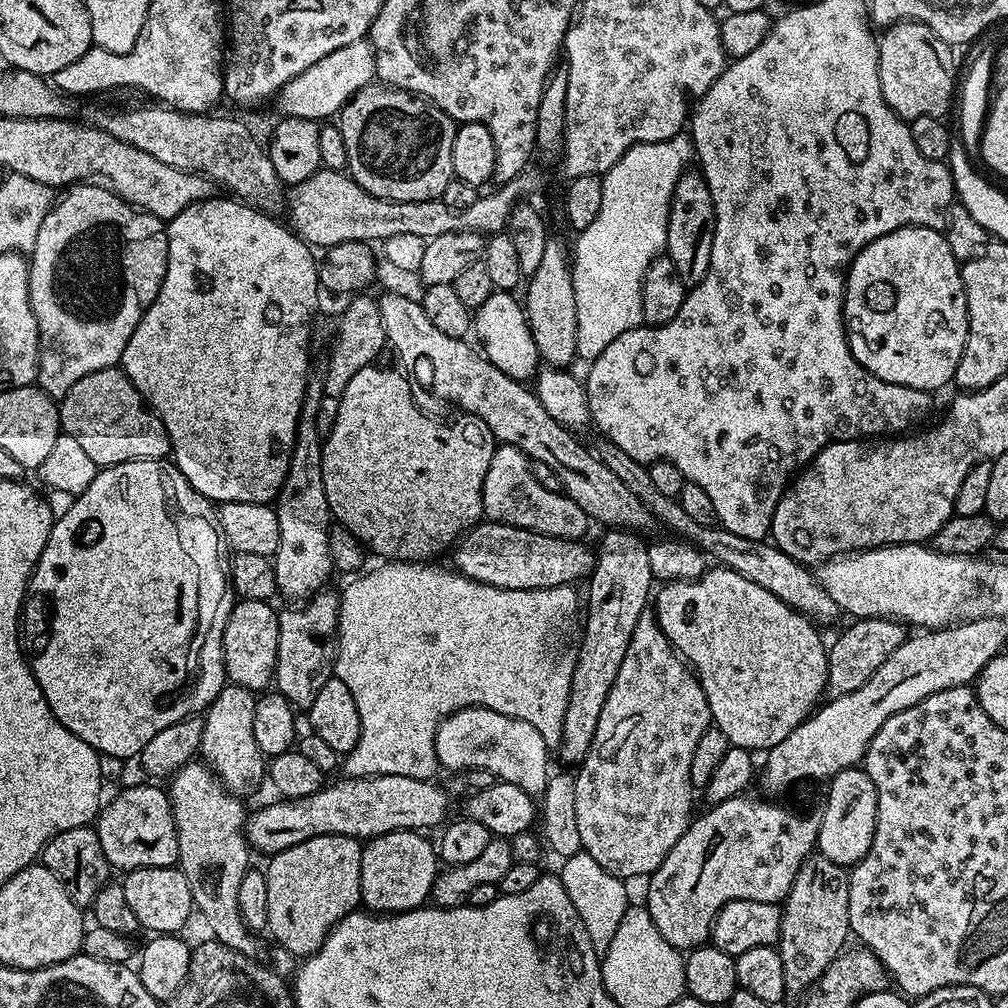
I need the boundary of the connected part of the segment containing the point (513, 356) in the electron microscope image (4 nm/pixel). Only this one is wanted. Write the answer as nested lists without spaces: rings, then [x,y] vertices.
[[[494,290],[486,302],[475,309],[473,317],[473,331],[479,340],[483,355],[512,380],[520,383],[531,381],[540,364],[537,347],[534,346],[533,336],[530,334],[528,319],[523,307],[511,293],[504,290]]]

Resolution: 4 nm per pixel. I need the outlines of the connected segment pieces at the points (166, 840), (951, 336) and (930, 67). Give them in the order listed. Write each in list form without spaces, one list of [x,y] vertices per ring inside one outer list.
[[[155,783],[136,784],[133,788],[124,788],[112,801],[101,807],[99,816],[94,821],[98,834],[98,842],[102,842],[102,854],[106,854],[109,865],[113,869],[124,868],[171,868],[179,861],[178,834],[172,813],[172,801],[169,793],[160,788],[155,788]]]
[[[899,228],[866,245],[853,258],[844,281],[844,332],[848,335],[848,345],[856,361],[870,374],[882,378],[882,382],[890,382],[898,386],[910,386],[914,390],[931,393],[935,393],[936,388],[944,388],[947,384],[951,385],[968,337],[968,303],[960,273],[961,267],[961,261],[956,260],[950,250],[947,235],[934,228]]]
[[[917,20],[889,24],[883,32],[878,40],[878,78],[882,86],[882,98],[886,98],[890,110],[909,122],[923,116],[947,117],[948,107],[953,107],[954,93],[958,88],[956,60],[952,57],[950,45],[938,38],[930,26]]]

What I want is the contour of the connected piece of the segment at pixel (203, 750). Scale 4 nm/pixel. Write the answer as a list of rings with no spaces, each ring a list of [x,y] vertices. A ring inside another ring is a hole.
[[[228,682],[203,713],[204,729],[199,755],[203,763],[216,773],[220,783],[241,798],[248,798],[251,792],[258,791],[260,783],[263,785],[266,780],[266,758],[262,750],[258,750],[258,741],[254,738],[256,697],[253,689]]]

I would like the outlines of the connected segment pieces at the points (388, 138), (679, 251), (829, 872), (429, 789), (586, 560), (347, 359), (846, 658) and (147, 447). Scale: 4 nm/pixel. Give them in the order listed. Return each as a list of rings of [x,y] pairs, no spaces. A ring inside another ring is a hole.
[[[373,82],[368,87],[358,90],[348,100],[347,104],[338,113],[338,127],[342,134],[342,142],[346,142],[347,171],[353,180],[358,182],[370,194],[378,198],[386,198],[394,202],[422,202],[423,200],[438,200],[443,197],[446,186],[454,177],[452,174],[452,155],[454,154],[454,134],[458,127],[457,121],[451,116],[444,115],[435,104],[429,104],[422,96],[414,96],[411,92],[404,92],[401,88],[390,88],[379,82]]]
[[[685,171],[674,186],[664,243],[666,254],[670,262],[674,262],[674,270],[678,278],[682,278],[685,289],[693,288],[706,278],[706,270],[710,270],[710,246],[714,246],[715,229],[716,215],[710,186],[699,171]]]
[[[819,854],[806,857],[794,882],[790,886],[788,896],[782,901],[780,913],[780,939],[778,947],[782,958],[782,971],[786,974],[786,993],[789,997],[803,997],[818,978],[834,962],[834,958],[845,951],[850,940],[850,886],[845,865],[830,862],[830,858]]]
[[[386,774],[385,776],[349,776],[340,778],[337,784],[325,783],[314,794],[297,800],[273,799],[273,804],[260,808],[247,817],[244,835],[249,845],[260,852],[275,854],[290,846],[298,846],[298,842],[306,842],[319,836],[349,836],[361,842],[367,842],[374,836],[402,832],[405,830],[439,829],[449,819],[448,796],[432,780],[406,778],[402,774]]]
[[[481,522],[460,537],[451,553],[455,571],[461,576],[510,590],[575,585],[592,575],[596,552],[578,540],[563,540],[509,524]],[[456,552],[456,553],[455,553]]]
[[[356,294],[349,300],[352,301],[345,306],[336,324],[336,345],[328,356],[328,369],[322,372],[324,397],[316,425],[324,438],[328,437],[338,418],[338,406],[342,402],[342,394],[346,394],[346,386],[350,386],[350,378],[354,378],[358,370],[369,367],[375,361],[372,359],[386,348],[379,303],[375,299],[371,300],[368,294]]]
[[[856,618],[851,621],[852,625],[837,638],[836,641],[827,645],[828,649],[828,687],[829,697],[850,694],[902,646],[910,632],[901,621],[891,618]]]
[[[123,367],[103,368],[78,378],[58,400],[58,424],[63,435],[75,438],[100,468],[135,460],[163,460],[172,451],[166,426],[145,405]]]

